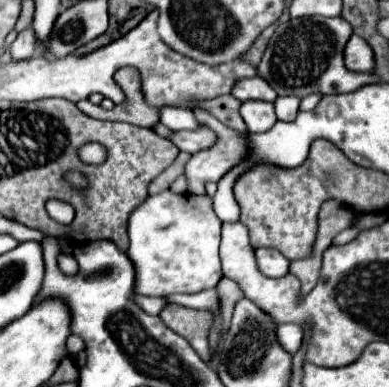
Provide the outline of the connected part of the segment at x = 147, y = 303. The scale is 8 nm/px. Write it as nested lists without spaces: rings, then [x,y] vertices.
[[[137,295],[135,301],[137,301],[139,307],[141,307],[143,311],[147,311],[149,315],[159,315],[159,313],[169,305],[167,299],[159,299],[159,297],[141,297],[141,295]]]

